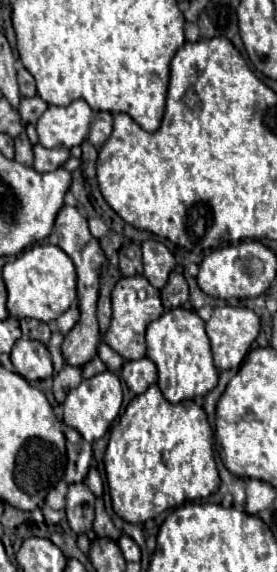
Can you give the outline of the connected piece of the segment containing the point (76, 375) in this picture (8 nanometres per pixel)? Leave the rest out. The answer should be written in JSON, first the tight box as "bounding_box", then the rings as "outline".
{"bounding_box":[53,364,83,404],"outline":[[[67,364],[67,366],[57,374],[57,378],[53,380],[53,396],[55,396],[55,400],[57,400],[59,404],[63,404],[65,398],[67,398],[67,392],[69,392],[71,388],[79,386],[81,380],[83,380],[83,378],[81,378],[81,370]]]}

